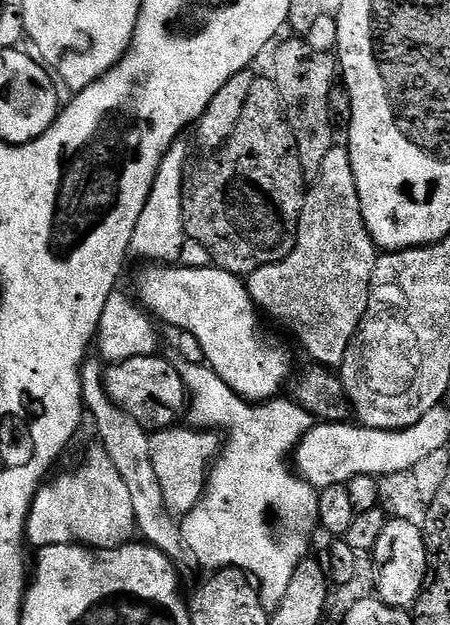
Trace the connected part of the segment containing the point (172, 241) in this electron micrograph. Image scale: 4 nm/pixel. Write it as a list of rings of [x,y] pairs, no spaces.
[[[177,142],[167,152],[166,158],[157,170],[157,178],[153,190],[149,194],[149,202],[141,218],[137,220],[137,230],[133,234],[131,252],[144,256],[147,262],[178,261],[185,233],[183,230],[183,181],[189,164],[186,164],[187,148],[183,142]]]

